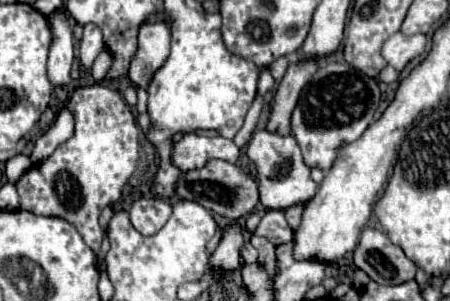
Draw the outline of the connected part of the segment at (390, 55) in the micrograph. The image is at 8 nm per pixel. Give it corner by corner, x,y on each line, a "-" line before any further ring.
396,32
392,38
384,42
382,56
396,70
404,70
412,58
426,54
426,50
428,50
428,38
424,34
406,36
402,32

